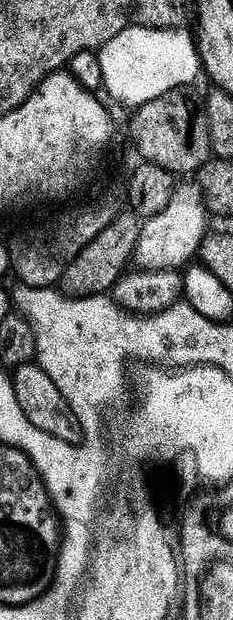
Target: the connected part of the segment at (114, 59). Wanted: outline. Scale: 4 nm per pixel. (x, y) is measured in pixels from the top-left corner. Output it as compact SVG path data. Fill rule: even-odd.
M126 32L115 36L107 45L101 47L101 78L105 81L105 90L117 102L136 108L145 106L164 94L180 91L181 86L189 86L197 77L202 77L201 51L197 49L194 35L177 34L181 32Z

